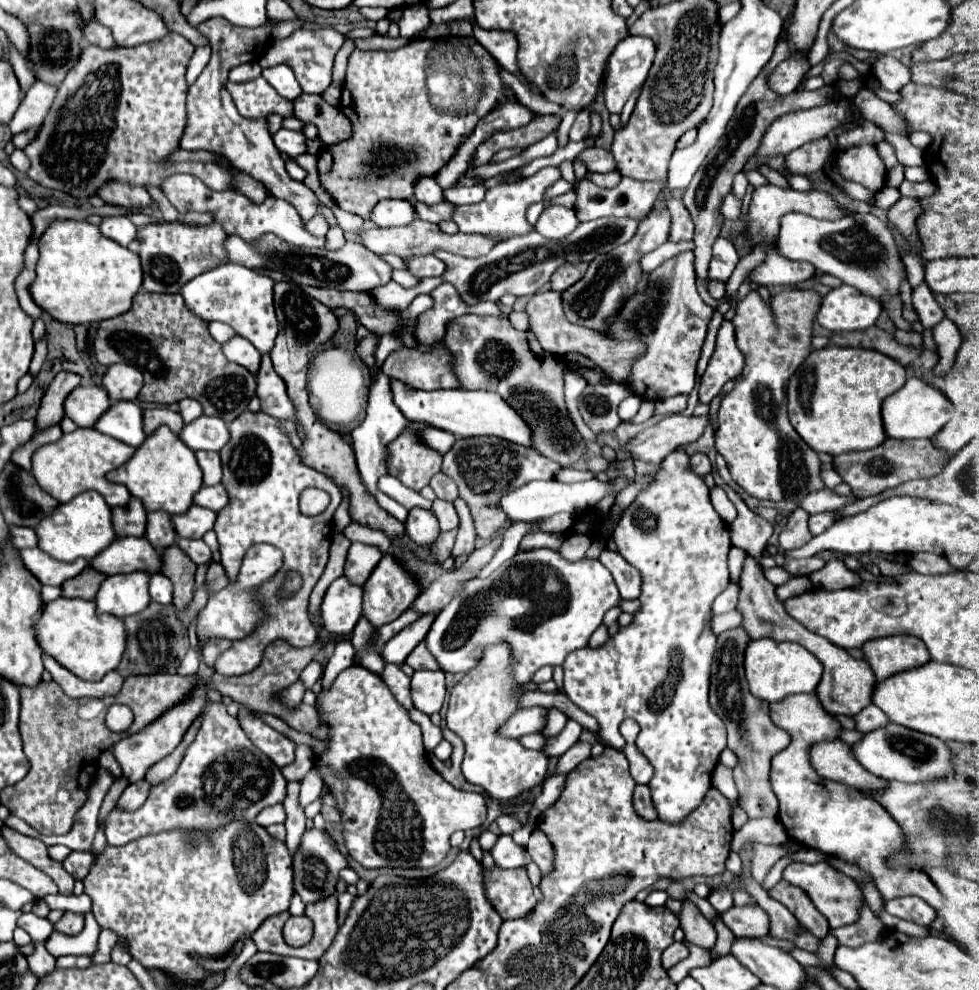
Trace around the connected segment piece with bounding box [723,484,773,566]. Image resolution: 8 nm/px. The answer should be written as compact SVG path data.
M723 484L723 486L727 488L727 496L731 498L731 502L735 504L735 508L739 512L737 520L729 526L731 528L731 542L735 546L743 548L745 552L749 552L749 556L753 556L757 560L757 564L761 566L763 552L755 550L755 544L767 544L769 536L773 534L773 526L767 520L763 520L761 516L757 516L755 512L751 512L727 484Z

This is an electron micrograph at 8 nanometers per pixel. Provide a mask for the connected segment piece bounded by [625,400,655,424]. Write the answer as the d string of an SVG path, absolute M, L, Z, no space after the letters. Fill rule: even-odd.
M642 400L638 413L630 420L625 421L628 424L640 424L648 421L654 412L655 402L649 402L649 400Z

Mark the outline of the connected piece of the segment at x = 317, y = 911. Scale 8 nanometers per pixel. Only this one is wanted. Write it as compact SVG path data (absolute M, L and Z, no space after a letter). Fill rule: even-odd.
M327 896L321 898L313 904L305 906L305 914L313 920L315 924L315 936L313 936L313 950L291 950L291 956L297 958L309 958L309 960L319 960L323 952L331 946L335 934L337 934L337 896Z

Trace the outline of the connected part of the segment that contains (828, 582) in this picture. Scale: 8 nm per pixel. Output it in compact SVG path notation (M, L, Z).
M827 562L821 570L809 574L813 586L821 586L821 588L849 588L849 586L857 586L861 584L861 578L847 570L847 566L843 562Z

